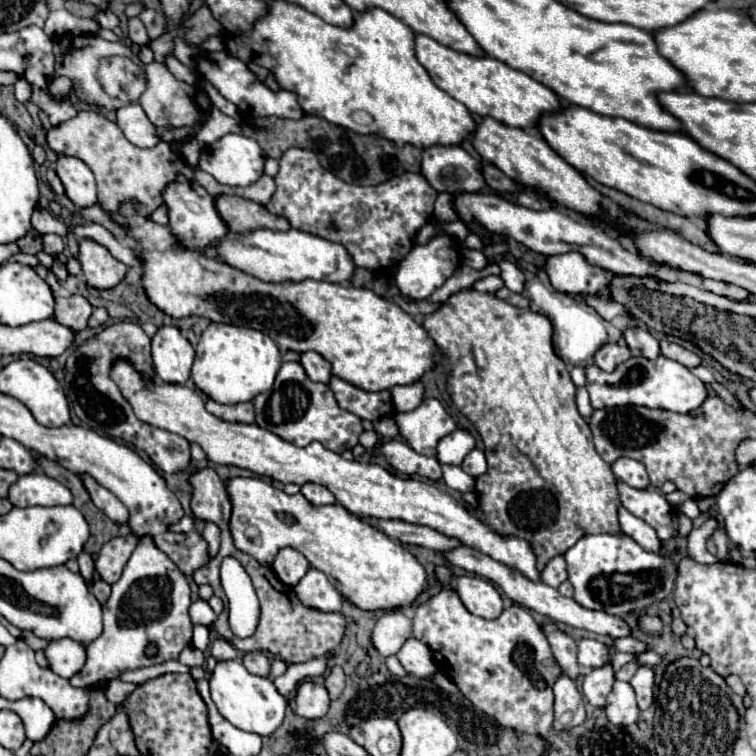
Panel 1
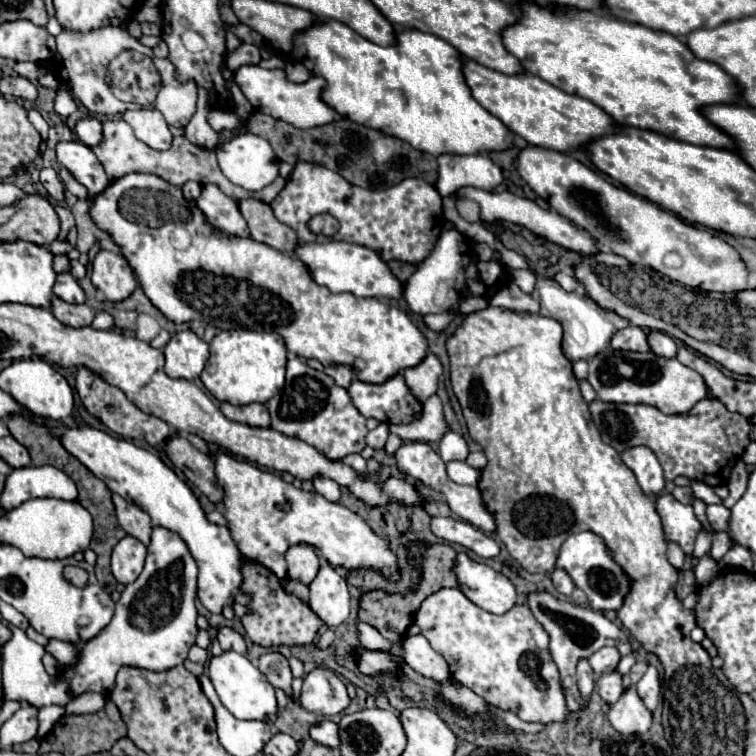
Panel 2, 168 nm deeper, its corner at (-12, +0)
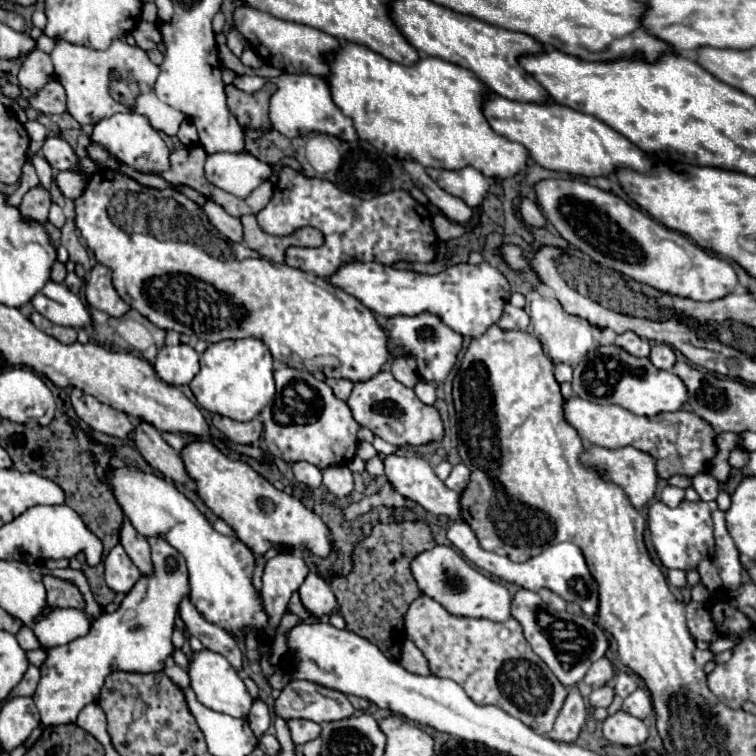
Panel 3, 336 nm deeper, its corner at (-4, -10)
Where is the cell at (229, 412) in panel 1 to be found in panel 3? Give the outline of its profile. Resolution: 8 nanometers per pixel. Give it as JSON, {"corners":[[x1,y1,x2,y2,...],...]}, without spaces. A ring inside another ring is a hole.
{"corners":[[214,414,212,416,212,424,226,438,230,438,236,444,254,444,254,442,258,442,258,438,262,434,262,422,258,418,254,418,250,422,238,422,238,420]]}

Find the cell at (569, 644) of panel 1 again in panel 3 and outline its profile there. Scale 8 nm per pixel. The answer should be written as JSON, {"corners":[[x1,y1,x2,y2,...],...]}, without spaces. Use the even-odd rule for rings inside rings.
{"corners":[[578,688,570,690,548,738,556,740,556,742,568,742,568,744,574,742,578,738,580,728,586,722,586,716,588,716,588,708,584,704,582,694,578,692]]}

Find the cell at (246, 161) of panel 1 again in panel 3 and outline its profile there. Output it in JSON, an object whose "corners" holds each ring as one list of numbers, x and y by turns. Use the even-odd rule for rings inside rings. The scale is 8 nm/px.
{"corners":[[216,152,206,160,206,178,236,198,248,198,270,174,272,168,250,152]]}

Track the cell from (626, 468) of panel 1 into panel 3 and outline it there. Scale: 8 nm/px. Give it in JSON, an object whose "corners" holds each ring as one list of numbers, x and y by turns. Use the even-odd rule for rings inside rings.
{"corners":[[586,446,586,452,582,454,582,462,586,466,594,466,594,468,602,470,608,480,622,486,634,508,640,510,642,506,646,506,654,498,658,474,654,468,654,458,650,454,644,454,642,450,636,450,632,446,626,446,620,450,604,450,600,446]]}

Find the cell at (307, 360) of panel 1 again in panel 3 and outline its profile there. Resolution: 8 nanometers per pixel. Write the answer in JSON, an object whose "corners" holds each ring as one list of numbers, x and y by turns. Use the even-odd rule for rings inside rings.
{"corners":[[326,378,326,384,334,390,336,398,340,398,340,400,346,400,352,392,352,386,354,386,350,380,334,380,334,378]]}

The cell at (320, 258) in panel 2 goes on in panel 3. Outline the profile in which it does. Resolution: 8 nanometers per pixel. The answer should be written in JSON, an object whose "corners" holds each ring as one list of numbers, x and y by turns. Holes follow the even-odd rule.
{"corners":[[348,262,340,266,334,274,326,278,332,286,344,290,346,294,360,300,372,312,392,318,398,314,420,314,432,312,442,318,452,330,466,338,476,338,484,330,500,320,504,304,510,300,510,284,506,278,492,268,488,262,478,266,456,264,448,266,444,272,426,276,408,270,396,270,378,262]]}

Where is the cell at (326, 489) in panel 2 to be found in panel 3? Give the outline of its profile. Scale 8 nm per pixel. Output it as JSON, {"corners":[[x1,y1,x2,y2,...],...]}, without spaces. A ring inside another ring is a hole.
{"corners":[[296,462,292,466,292,470,294,470,296,482,300,482,302,486,306,486,310,490,316,490,322,484,322,472,308,462]]}

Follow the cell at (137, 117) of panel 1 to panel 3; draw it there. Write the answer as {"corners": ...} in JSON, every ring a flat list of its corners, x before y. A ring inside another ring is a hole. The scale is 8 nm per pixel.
{"corners":[[120,112,120,114,114,114,110,118,100,120,94,126,90,140,100,142,102,146,108,148,108,152,116,160,120,160,120,162,124,162,124,164,128,164,128,166,132,166,132,168,136,168,140,172,158,174,158,172,168,170,168,166,170,166,168,164,168,152,170,150,168,150,166,142,152,128,152,124,148,122,148,118,142,116,142,114,136,114,136,112]]}

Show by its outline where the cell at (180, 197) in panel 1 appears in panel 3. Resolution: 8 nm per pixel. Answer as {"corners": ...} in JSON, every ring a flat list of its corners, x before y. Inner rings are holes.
{"corners":[[208,200,202,208,204,208,204,212,206,212,210,224,212,224,220,234,224,234,224,236,226,236,228,240,232,240,232,242,240,242,240,240,242,240,242,224,240,224,238,218,230,216,220,204,216,204,216,202,212,202,212,200]]}

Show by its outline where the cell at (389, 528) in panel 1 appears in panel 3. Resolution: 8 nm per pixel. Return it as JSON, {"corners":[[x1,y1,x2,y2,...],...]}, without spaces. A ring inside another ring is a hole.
{"corners":[[454,522,454,524,450,524,446,536,478,568,484,568,486,572,490,572,490,574,494,574,498,578,504,578,508,582,514,582,514,584,518,584,522,588,528,588,532,592,538,592,540,588,548,588,548,590,560,594,566,602,580,604,580,608,582,608,582,612,586,616,596,616,598,604,600,604,598,582,592,578,592,574,590,574,590,570,586,566,584,554,582,554,582,550,576,544,572,544,572,542,554,544,554,546,544,548,542,554,538,554,538,556,534,556,534,558,530,558,530,560,526,560,522,564,516,564,516,562,510,562,506,556,498,556,494,552,484,550,478,544,476,534,472,532,472,528,466,522]]}

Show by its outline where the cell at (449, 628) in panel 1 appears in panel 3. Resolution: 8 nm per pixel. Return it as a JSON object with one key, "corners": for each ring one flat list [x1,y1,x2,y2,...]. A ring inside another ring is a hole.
{"corners":[[420,596,408,608,404,622,408,624,408,640,412,640,422,650,422,654,430,662,430,670,434,676,454,680,456,684,460,684,466,690,466,694,476,704,498,706,504,712,518,718,520,722,524,722,526,726,530,726,532,730,536,730,538,734,548,734,554,728,554,720,556,720,568,692,564,686,560,686,560,682,556,682,556,676,548,670,548,666,544,666,544,662,532,652,532,648,528,646,528,642,522,634,522,626,520,626,520,622,516,622,516,618,494,624,490,620,454,616,436,600,428,598,428,596]]}

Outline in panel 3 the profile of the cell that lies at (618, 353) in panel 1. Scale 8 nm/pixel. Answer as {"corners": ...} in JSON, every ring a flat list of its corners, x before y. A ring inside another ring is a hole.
{"corners":[[624,332,624,334,618,334,616,340,614,340,614,346,630,352,632,356,648,356,650,354,650,342,648,340,642,340,640,336,636,336,634,332]]}

